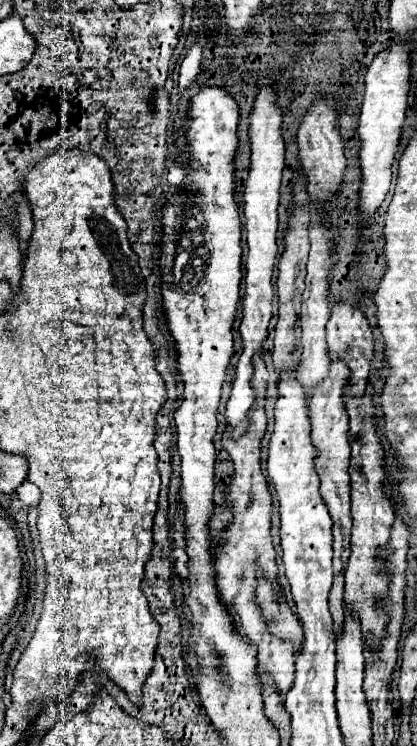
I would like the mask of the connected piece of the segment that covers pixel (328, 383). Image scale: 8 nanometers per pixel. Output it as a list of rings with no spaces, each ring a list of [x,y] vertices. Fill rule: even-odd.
[[[330,362],[330,372],[320,386],[316,386],[310,400],[310,416],[312,416],[312,440],[318,450],[316,456],[316,472],[320,476],[320,494],[330,510],[334,520],[334,586],[330,590],[330,612],[334,618],[334,632],[340,630],[344,620],[344,570],[348,566],[350,556],[350,530],[352,530],[352,514],[350,514],[350,446],[348,446],[348,412],[344,408],[344,378],[348,378],[348,366],[344,362]]]

